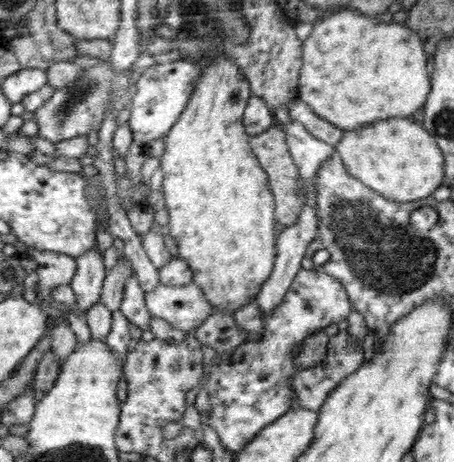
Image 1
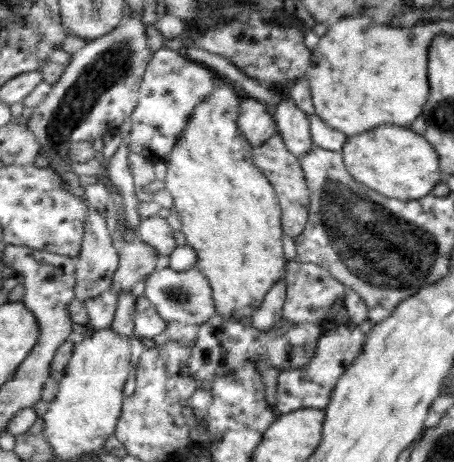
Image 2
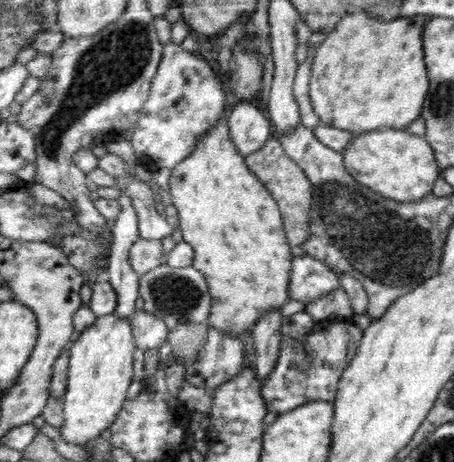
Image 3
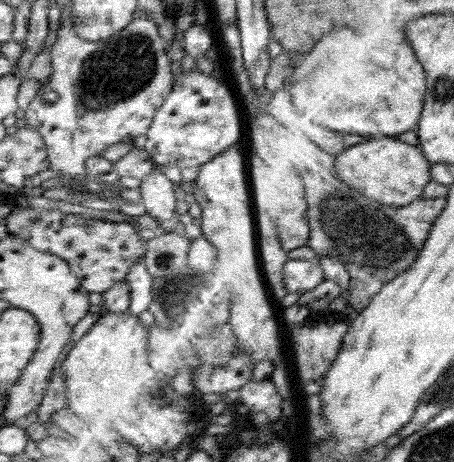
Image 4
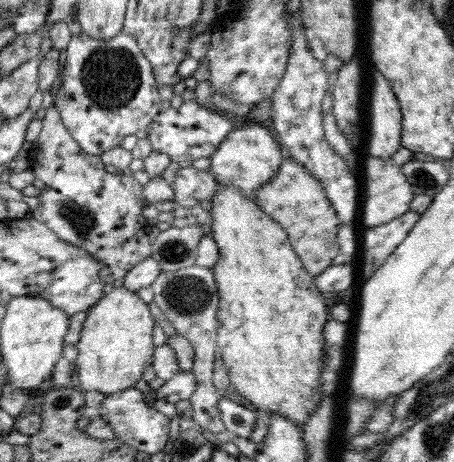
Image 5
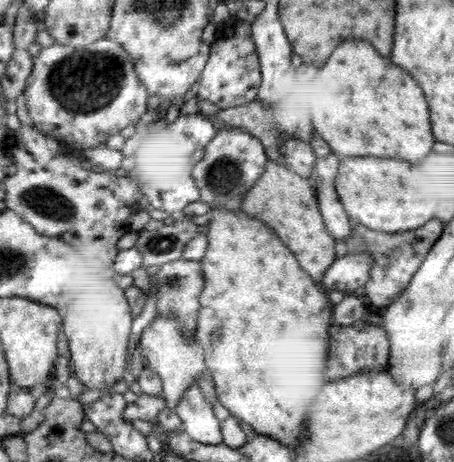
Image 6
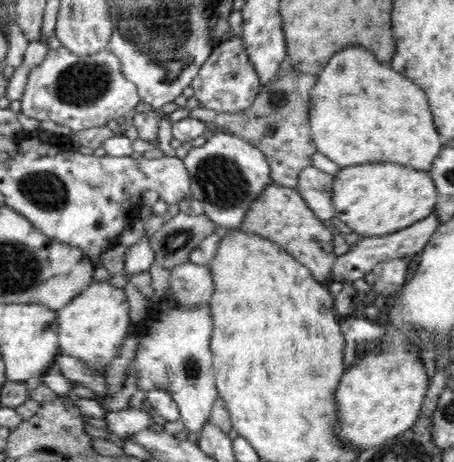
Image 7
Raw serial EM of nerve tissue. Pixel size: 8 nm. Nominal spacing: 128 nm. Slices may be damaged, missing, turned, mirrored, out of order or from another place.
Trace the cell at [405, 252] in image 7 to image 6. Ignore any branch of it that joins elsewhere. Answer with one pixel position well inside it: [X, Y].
[354, 271]

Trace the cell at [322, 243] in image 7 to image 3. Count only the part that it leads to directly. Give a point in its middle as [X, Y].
[285, 180]

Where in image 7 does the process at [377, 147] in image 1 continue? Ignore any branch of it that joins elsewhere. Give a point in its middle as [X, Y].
[378, 200]

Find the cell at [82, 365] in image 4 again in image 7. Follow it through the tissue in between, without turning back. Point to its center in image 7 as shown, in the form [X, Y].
[93, 326]

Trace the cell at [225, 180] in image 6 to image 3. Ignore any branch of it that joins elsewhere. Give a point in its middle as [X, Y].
[251, 131]

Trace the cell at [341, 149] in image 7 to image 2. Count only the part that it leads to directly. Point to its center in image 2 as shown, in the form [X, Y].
[361, 76]

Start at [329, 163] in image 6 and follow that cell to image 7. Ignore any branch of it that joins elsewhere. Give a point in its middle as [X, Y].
[315, 185]

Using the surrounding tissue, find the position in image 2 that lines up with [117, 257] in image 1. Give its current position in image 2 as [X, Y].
[122, 256]

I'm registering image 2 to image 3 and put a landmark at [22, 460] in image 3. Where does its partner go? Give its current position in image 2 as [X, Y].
[18, 453]

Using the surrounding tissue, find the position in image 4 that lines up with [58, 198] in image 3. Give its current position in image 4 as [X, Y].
[64, 203]

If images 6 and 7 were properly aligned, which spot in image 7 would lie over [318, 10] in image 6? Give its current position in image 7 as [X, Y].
[316, 6]

